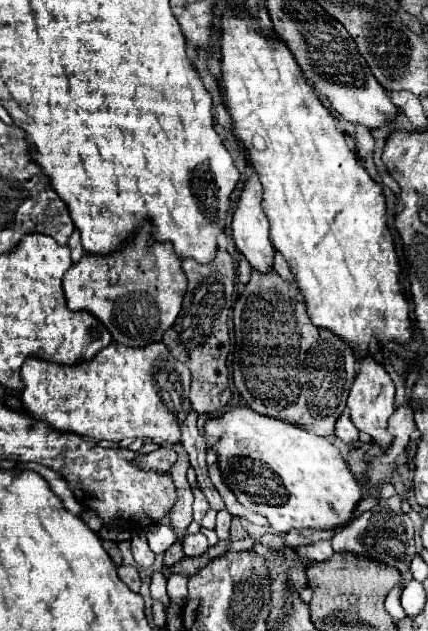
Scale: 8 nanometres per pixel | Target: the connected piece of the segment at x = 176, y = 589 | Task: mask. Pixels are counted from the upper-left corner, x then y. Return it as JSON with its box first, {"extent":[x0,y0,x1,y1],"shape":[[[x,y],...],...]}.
{"extent":[168,575,188,607],"shape":[[[170,575],[170,577],[168,577],[168,597],[170,597],[174,603],[178,603],[180,607],[182,607],[184,601],[186,601],[186,593],[188,593],[186,583],[188,583],[188,579],[186,579],[184,575]]]}

